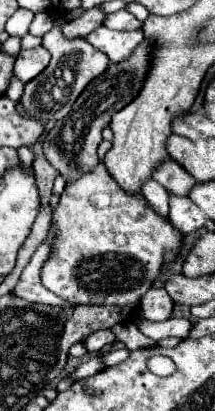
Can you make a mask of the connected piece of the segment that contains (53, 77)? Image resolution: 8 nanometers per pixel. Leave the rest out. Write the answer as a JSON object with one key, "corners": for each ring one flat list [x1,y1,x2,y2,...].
{"corners":[[57,26,43,36,43,46,51,52,51,62,37,78,33,78,29,82,29,86,25,86,21,104,23,104,25,112,33,118,39,118,45,122,61,120,69,114,69,110,71,110,73,102,77,100,77,96,81,94,81,90,109,66,109,58,107,58,107,54,101,54,101,50,93,48,83,38,65,40]]}

